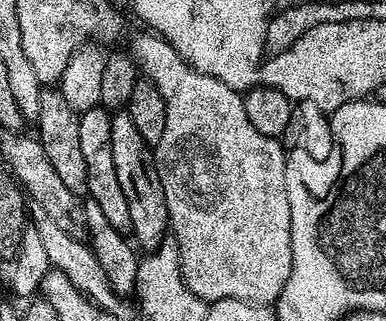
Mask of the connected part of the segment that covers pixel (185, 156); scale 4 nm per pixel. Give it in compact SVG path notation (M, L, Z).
M140 30L140 33L126 45L126 48L132 59L135 60L137 69L151 84L158 86L158 94L162 94L162 102L166 102L166 131L162 133L162 142L154 145L154 155L158 178L162 182L162 194L166 194L170 232L180 251L180 269L186 286L190 286L190 290L194 294L198 294L198 298L209 302L238 298L242 302L250 302L251 304L275 305L290 278L290 270L292 269L290 198L286 194L286 162L288 161L286 149L280 140L266 138L266 134L258 134L258 130L254 130L254 126L248 121L244 97L241 93L226 86L226 82L218 82L218 78L210 78L210 74L202 74L197 68L190 67L178 52L164 40L163 36L155 35L148 30Z

